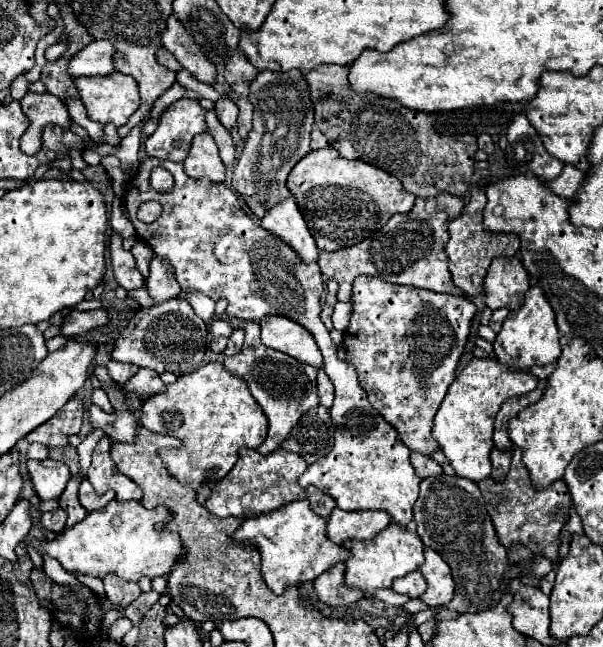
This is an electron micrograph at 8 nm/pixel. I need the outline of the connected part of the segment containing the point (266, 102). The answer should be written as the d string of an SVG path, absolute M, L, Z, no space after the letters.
M259 71L251 83L253 129L245 139L245 149L233 173L233 187L239 191L249 209L261 219L267 209L291 193L287 189L289 171L303 159L311 147L313 103L309 99L309 85L301 71Z

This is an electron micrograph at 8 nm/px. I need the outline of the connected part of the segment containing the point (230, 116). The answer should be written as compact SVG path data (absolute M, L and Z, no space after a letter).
M223 93L223 95L217 99L215 105L217 105L217 107L215 107L215 113L217 113L219 121L221 121L227 129L233 129L233 127L235 127L235 121L237 121L237 105L235 105L235 101L231 101L231 99L227 97L227 93Z

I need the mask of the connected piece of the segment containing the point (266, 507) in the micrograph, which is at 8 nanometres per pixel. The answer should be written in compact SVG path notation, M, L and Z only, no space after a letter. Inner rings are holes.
M239 449L239 459L237 459L235 467L227 473L225 481L221 483L221 489L225 489L227 495L215 497L213 509L209 509L209 511L215 517L251 517L251 515L255 517L261 513L271 513L271 511L279 509L281 505L287 505L297 499L313 499L313 503L311 503L313 511L321 517L329 517L335 507L335 499L317 489L315 491L309 489L309 493L307 493L307 489L303 489L297 483L297 477L305 469L307 469L307 463L297 453L291 453L291 451L277 449L269 455L261 455L255 449ZM219 505L221 507L231 505L231 509L225 509L225 513L219 513Z

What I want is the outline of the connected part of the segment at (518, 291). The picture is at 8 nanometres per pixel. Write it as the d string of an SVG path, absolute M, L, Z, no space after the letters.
M495 257L485 279L483 297L489 309L519 309L529 291L529 275L517 257Z

